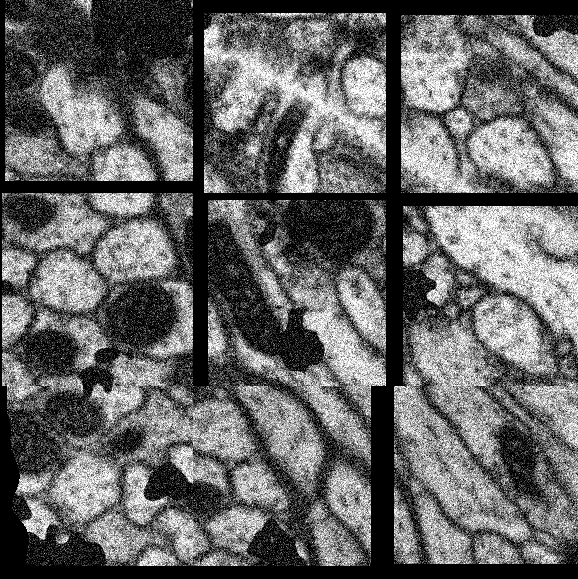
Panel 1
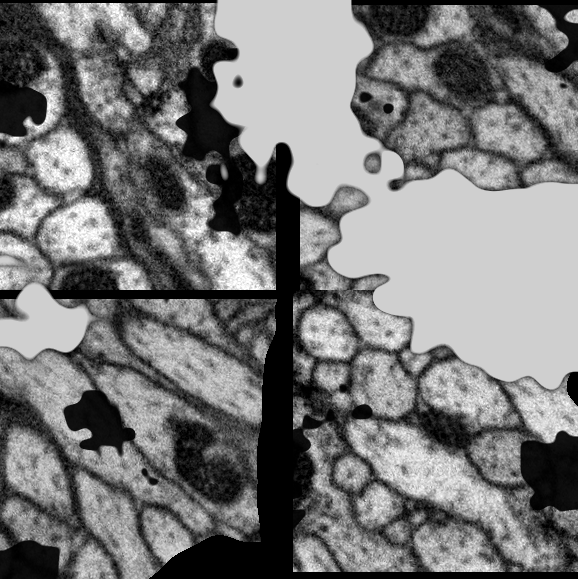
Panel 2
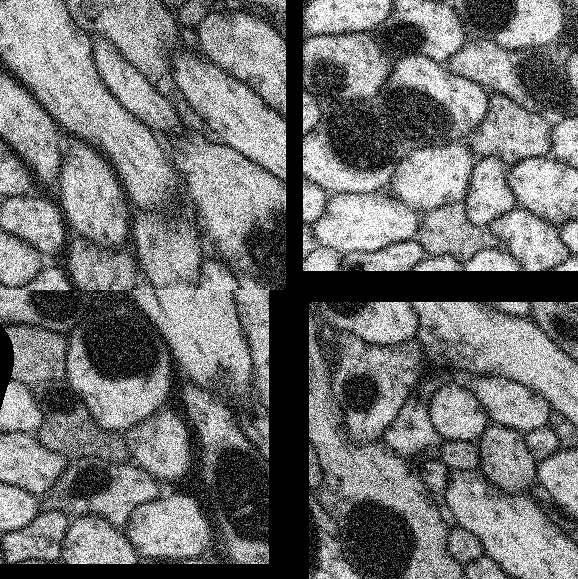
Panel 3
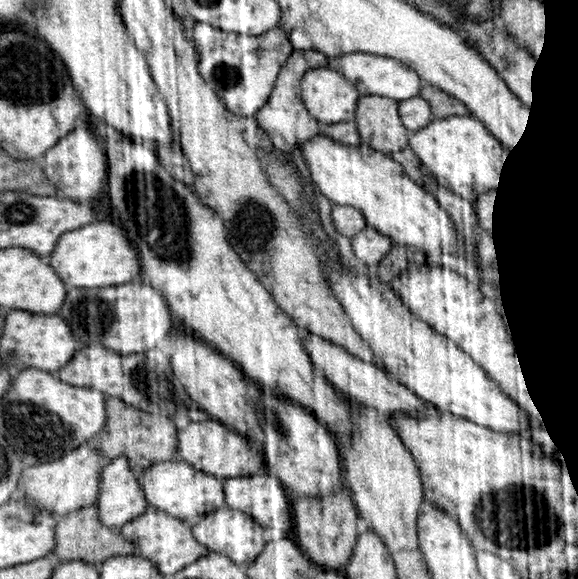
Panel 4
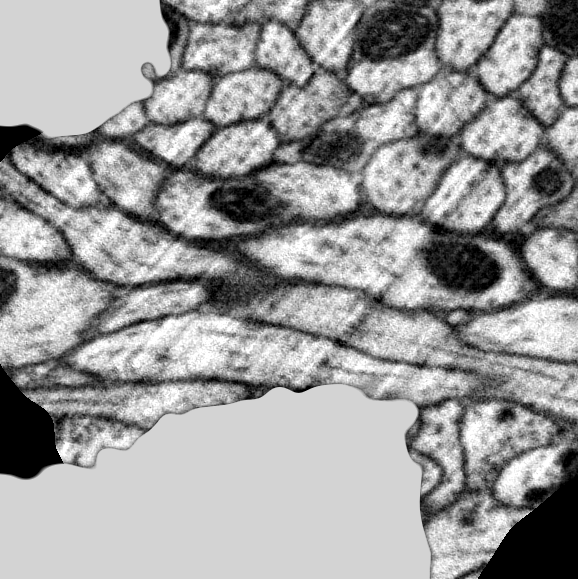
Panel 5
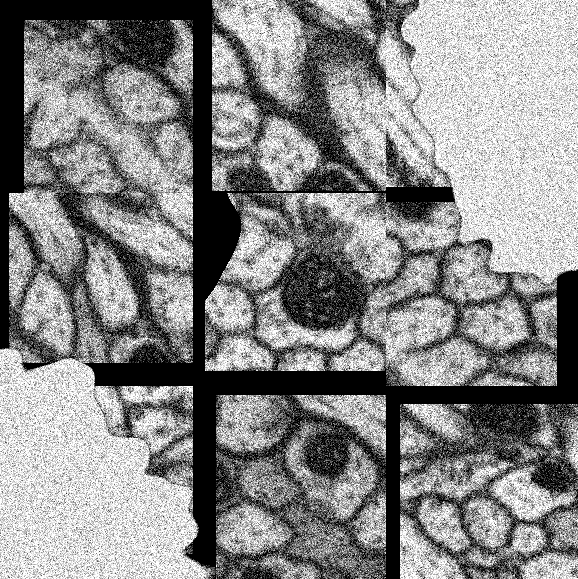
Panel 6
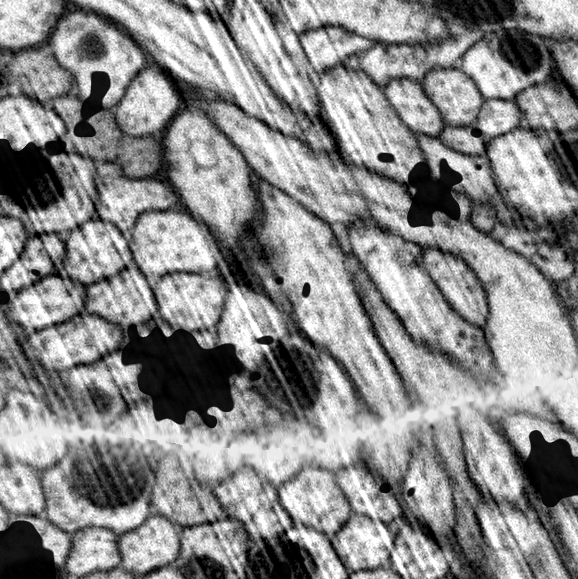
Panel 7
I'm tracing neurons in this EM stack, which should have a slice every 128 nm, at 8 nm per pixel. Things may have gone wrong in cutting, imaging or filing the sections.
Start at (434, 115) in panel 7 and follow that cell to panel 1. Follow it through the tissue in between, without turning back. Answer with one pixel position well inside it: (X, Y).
(370, 87)

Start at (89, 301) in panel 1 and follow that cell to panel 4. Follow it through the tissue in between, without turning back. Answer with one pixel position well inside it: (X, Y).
(18, 279)

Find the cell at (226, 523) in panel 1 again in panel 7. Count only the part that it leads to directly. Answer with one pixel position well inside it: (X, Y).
(315, 499)

